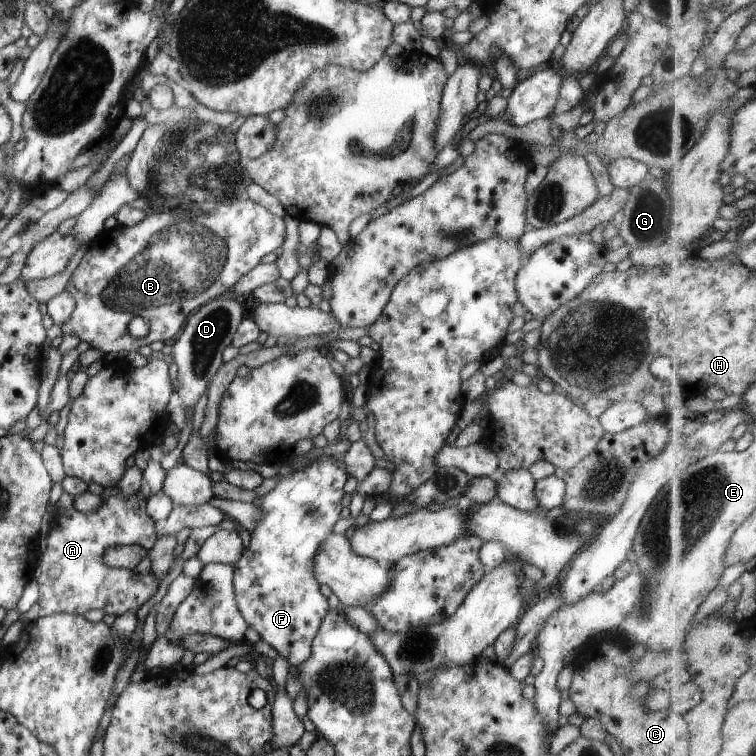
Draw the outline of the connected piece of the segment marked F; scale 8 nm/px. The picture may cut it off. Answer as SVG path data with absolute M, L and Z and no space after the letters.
M319 456L310 464L280 476L270 491L261 496L262 514L249 533L249 546L232 566L235 600L246 626L252 626L290 665L297 666L309 658L312 638L328 611L327 599L319 593L320 584L314 579L314 556L321 542L331 533L333 523L340 518L343 483L347 477L341 457L334 456Z

